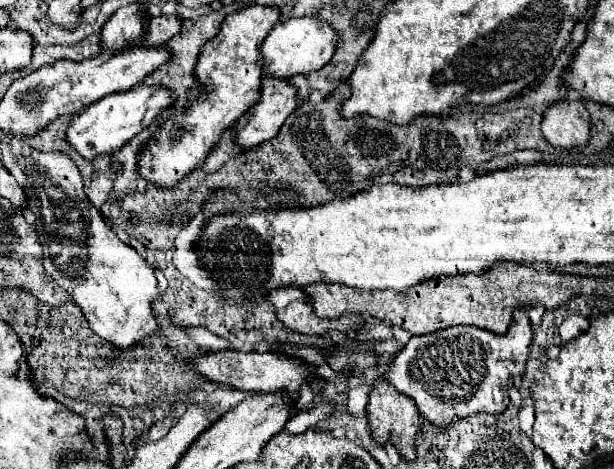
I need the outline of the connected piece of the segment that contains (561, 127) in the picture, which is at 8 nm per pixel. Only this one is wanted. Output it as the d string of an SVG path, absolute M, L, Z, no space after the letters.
M559 100L543 112L541 132L551 146L585 146L591 128L589 120L589 112L581 100Z

